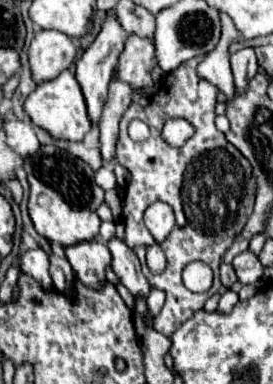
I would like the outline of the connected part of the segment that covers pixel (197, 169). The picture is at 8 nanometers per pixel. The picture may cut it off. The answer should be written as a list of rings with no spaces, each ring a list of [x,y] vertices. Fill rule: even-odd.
[[[194,57],[170,73],[166,77],[168,87],[164,89],[164,95],[160,89],[150,97],[148,107],[136,107],[136,103],[132,103],[120,121],[120,135],[116,143],[116,161],[130,171],[130,183],[122,203],[122,221],[126,227],[124,241],[138,255],[142,273],[152,283],[152,287],[166,293],[166,303],[160,315],[154,319],[154,329],[158,329],[162,335],[172,335],[184,321],[202,309],[208,297],[218,293],[220,257],[232,245],[234,237],[244,229],[256,201],[256,179],[252,165],[226,139],[226,135],[216,129],[214,105],[218,89],[196,75],[198,61],[200,57]],[[168,117],[184,117],[196,127],[194,137],[190,137],[184,147],[176,149],[170,145],[158,145],[158,133]],[[132,119],[140,119],[150,127],[150,137],[146,141],[136,143],[128,137],[128,125]],[[156,201],[168,203],[176,215],[174,229],[160,243],[168,259],[166,271],[162,275],[150,273],[144,259],[144,253],[154,243],[154,237],[146,229],[142,215],[146,207]],[[192,261],[204,261],[214,271],[214,283],[206,293],[192,293],[182,283],[182,269]]]

